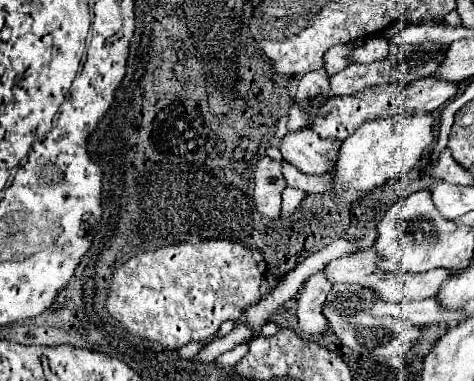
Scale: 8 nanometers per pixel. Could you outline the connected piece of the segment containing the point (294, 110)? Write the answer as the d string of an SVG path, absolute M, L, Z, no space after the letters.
M293 103L289 110L289 119L287 122L287 129L290 132L294 132L302 127L304 127L308 115L303 108L300 108L299 104Z

